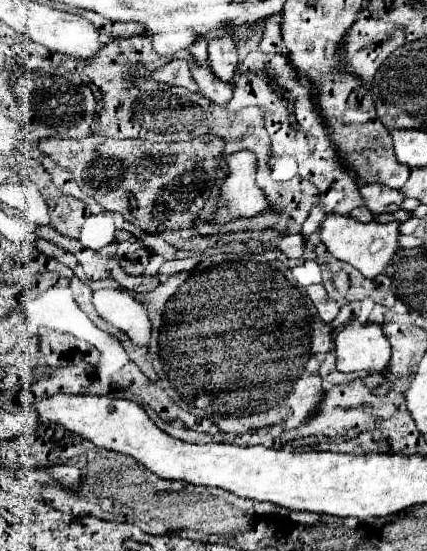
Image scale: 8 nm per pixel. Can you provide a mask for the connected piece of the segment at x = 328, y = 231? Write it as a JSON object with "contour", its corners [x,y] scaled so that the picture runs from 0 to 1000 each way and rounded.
{"contour":[[[770,388],[761,403],[747,414],[752,439],[766,446],[766,454],[789,468],[827,486],[836,486],[855,505],[878,505],[897,497],[906,486],[911,472],[920,468],[934,439],[934,403],[841,403],[827,392],[794,392],[794,388]]]}

